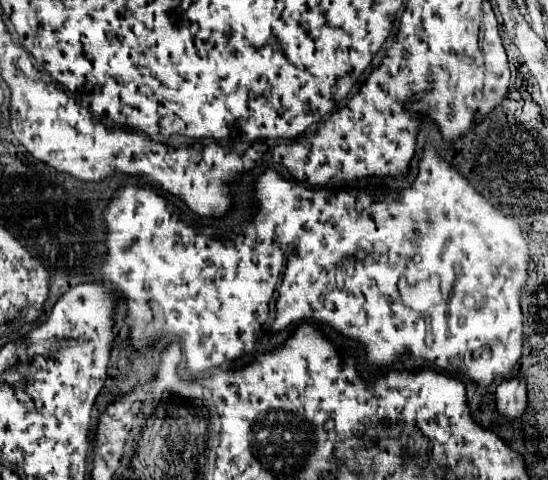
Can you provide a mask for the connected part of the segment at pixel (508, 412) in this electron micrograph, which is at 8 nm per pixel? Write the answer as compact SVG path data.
M507 379L503 381L497 391L497 411L501 417L505 419L517 419L525 413L527 407L527 391L525 391L525 383L519 379Z

